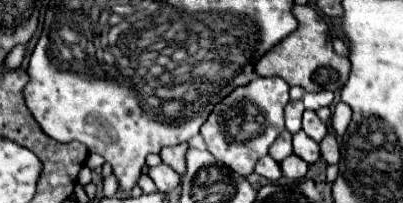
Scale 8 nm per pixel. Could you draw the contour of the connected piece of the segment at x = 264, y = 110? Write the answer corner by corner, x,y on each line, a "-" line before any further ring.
279,76
271,78
255,78
247,86
235,88
229,96
225,96
215,110
201,126
201,134
205,138
207,150
221,164
239,172
241,176
249,176
259,162
269,152
269,146
275,138
285,130
283,108
289,102
289,84

